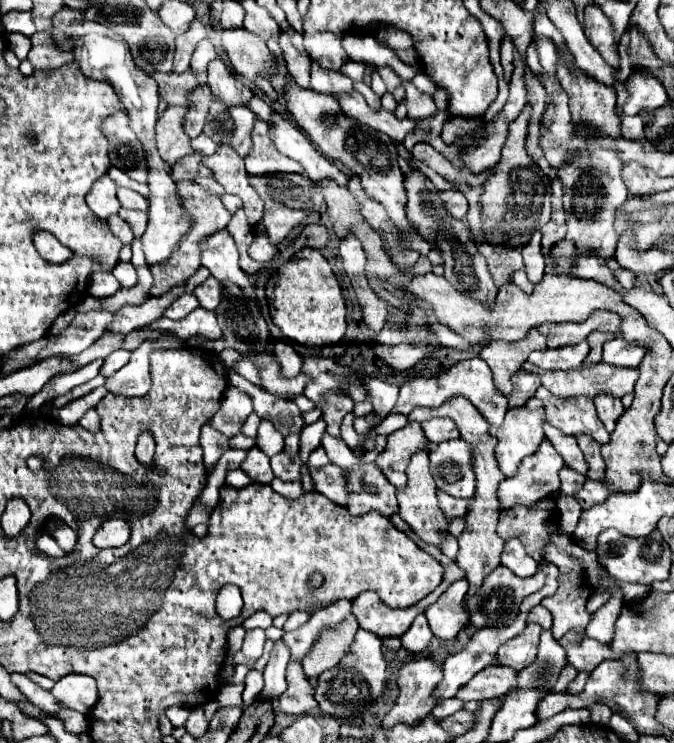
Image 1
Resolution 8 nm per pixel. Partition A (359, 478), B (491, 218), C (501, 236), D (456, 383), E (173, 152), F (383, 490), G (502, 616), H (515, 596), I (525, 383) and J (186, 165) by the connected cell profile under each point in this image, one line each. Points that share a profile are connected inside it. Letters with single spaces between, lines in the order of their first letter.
A F
B C
D
E
G H
I
J

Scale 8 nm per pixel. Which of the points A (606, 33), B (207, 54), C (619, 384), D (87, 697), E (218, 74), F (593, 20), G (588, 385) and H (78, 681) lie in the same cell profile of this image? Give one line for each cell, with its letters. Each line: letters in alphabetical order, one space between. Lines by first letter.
A F
B
C G
D H
E

